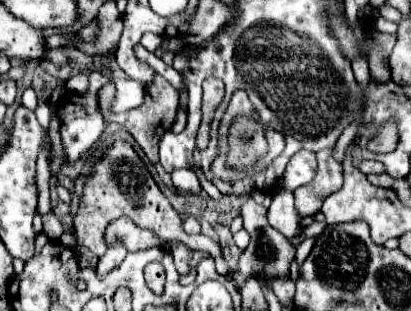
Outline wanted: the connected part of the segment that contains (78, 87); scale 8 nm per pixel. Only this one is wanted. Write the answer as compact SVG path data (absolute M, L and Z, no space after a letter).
M78 72L74 74L68 82L66 82L66 90L68 92L84 92L88 88L88 74Z

